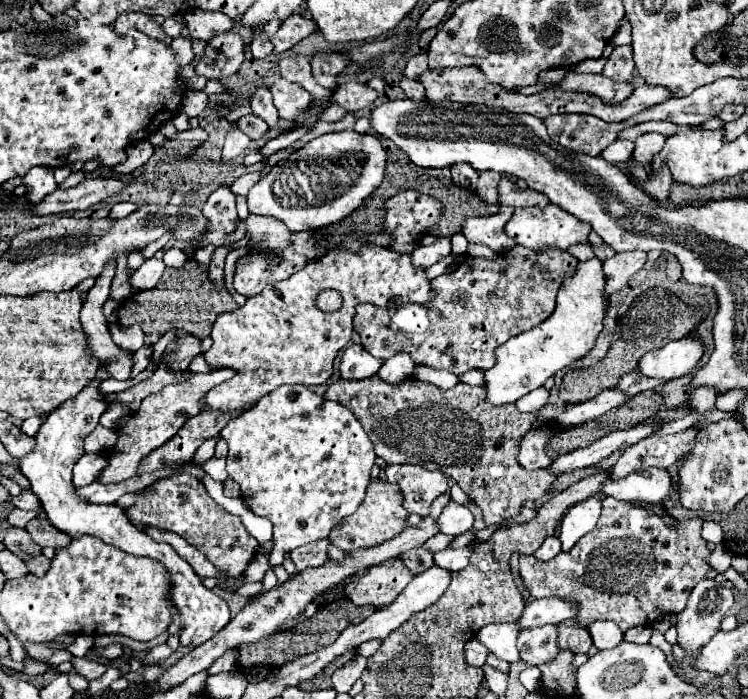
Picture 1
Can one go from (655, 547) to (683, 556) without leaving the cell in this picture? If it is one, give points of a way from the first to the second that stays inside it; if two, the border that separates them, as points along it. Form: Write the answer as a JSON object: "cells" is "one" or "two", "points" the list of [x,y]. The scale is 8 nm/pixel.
{"cells":"one","points":[[669,555]]}

